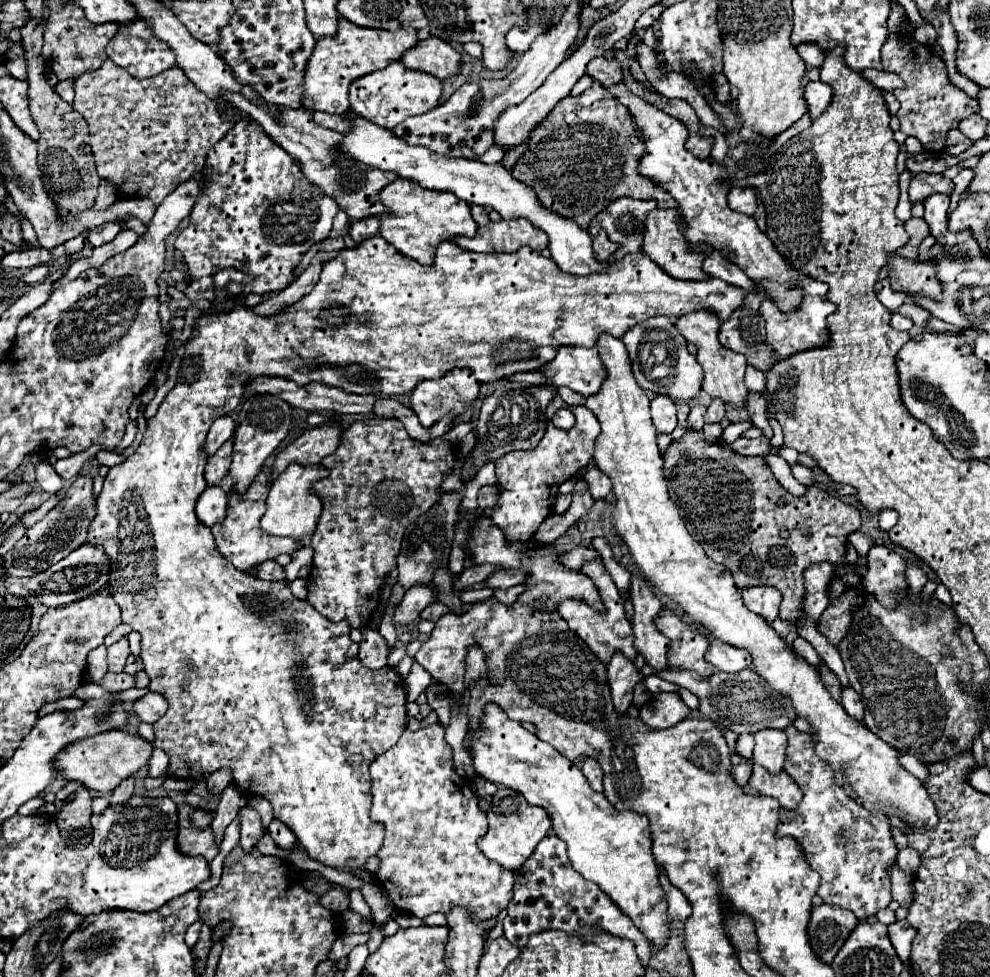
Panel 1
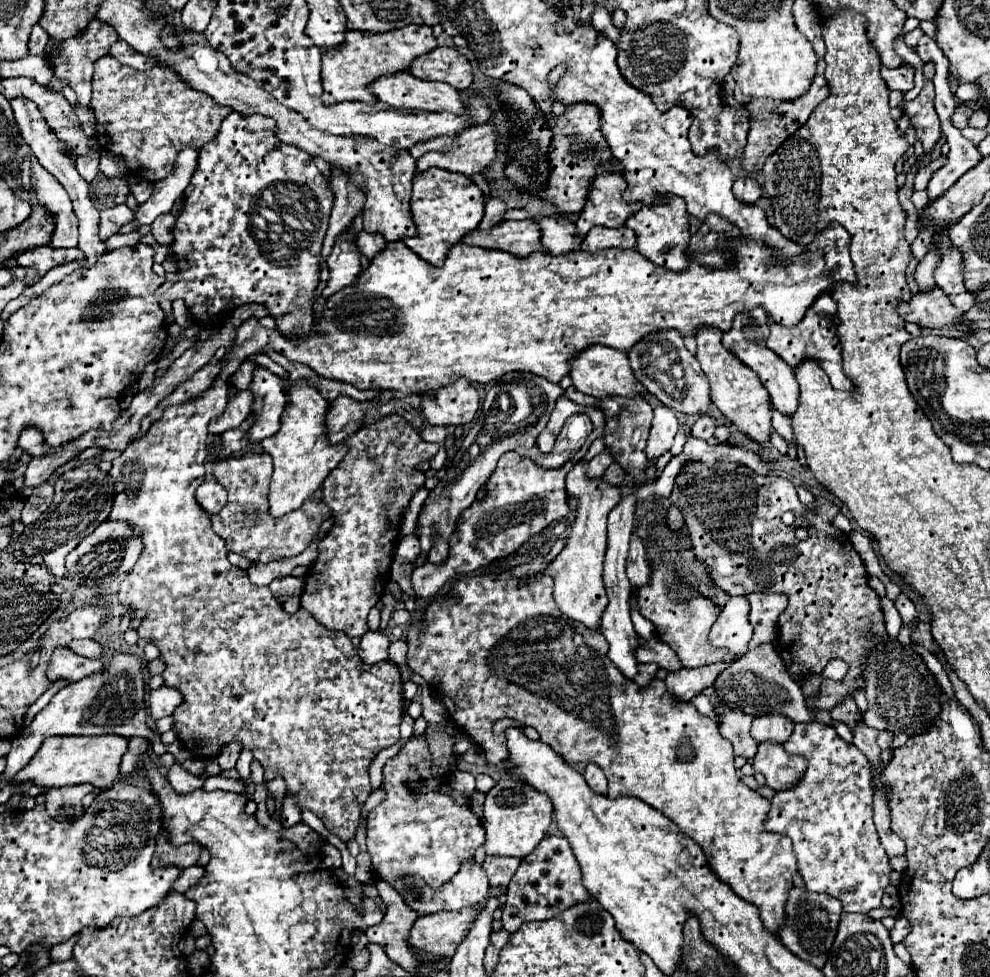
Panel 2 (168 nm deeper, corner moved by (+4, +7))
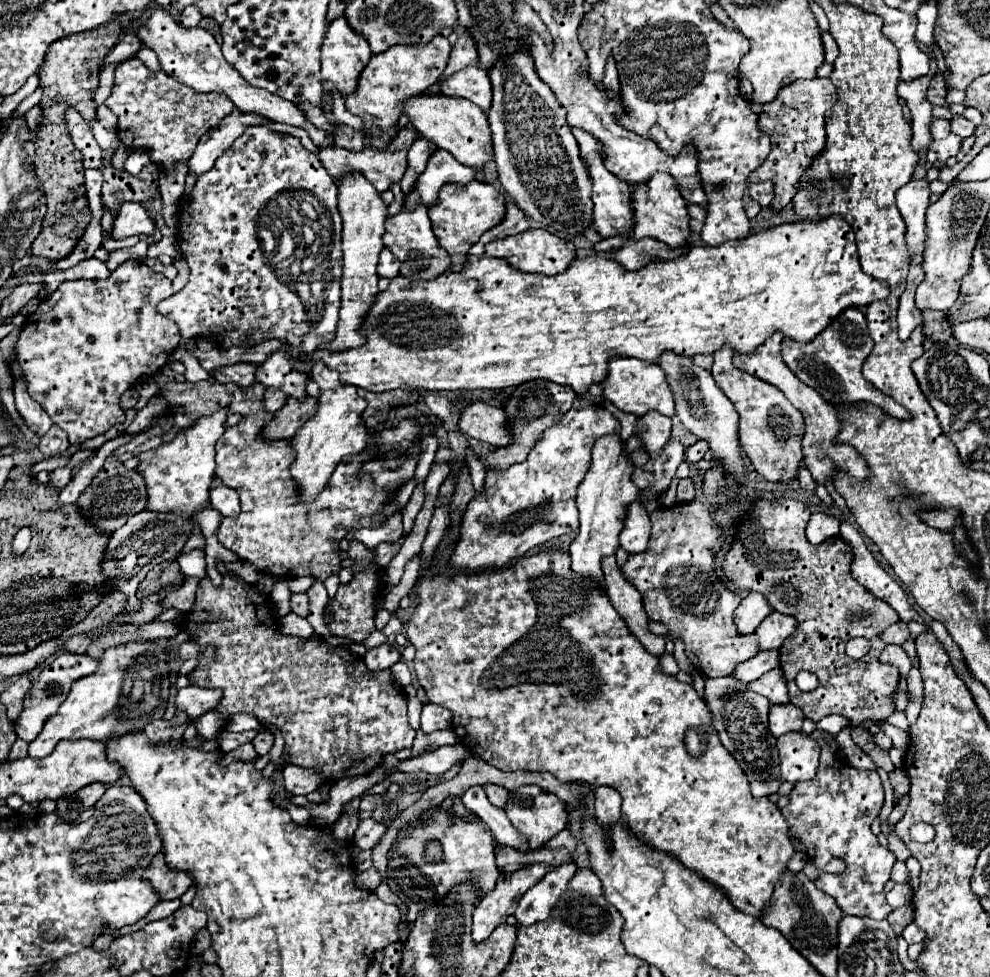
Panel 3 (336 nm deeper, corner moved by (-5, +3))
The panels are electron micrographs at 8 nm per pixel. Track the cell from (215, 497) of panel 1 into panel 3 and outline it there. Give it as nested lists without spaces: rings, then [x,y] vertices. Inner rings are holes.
[[[216,486],[210,490],[210,504],[216,508],[222,516],[238,516],[240,512],[240,500],[238,494],[228,486]]]

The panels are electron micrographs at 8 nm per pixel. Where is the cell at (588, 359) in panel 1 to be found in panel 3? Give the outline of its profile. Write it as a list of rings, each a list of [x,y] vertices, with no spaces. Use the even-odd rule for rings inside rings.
[[[612,358],[610,360],[610,374],[606,382],[602,382],[604,388],[604,398],[612,400],[614,406],[618,406],[624,412],[630,412],[634,416],[642,416],[650,410],[656,410],[664,416],[674,416],[676,414],[676,404],[674,404],[674,394],[670,390],[670,384],[666,380],[666,372],[652,362],[642,362],[636,358]]]

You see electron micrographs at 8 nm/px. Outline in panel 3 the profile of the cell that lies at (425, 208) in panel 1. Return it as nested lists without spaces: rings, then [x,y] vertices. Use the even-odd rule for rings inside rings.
[[[468,182],[468,184],[446,184],[440,190],[440,204],[428,208],[428,216],[432,220],[432,230],[440,242],[440,246],[450,254],[452,266],[450,270],[460,272],[468,250],[480,240],[480,236],[498,226],[506,216],[506,198],[502,192],[498,192],[492,184],[484,182]]]

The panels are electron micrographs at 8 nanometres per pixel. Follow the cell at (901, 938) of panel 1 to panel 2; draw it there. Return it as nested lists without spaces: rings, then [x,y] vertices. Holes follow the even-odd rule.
[[[899,916],[897,922],[895,922],[895,926],[891,928],[891,940],[893,940],[893,944],[903,942],[903,938],[909,934],[909,930],[911,930],[909,920],[905,916]]]

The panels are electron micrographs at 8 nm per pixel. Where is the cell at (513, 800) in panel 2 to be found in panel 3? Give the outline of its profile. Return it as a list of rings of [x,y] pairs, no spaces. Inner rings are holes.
[[[522,786],[522,788],[514,790],[506,804],[506,816],[522,834],[526,834],[526,838],[530,842],[530,850],[542,848],[552,836],[556,836],[568,824],[566,804],[558,796],[542,790],[540,786]]]

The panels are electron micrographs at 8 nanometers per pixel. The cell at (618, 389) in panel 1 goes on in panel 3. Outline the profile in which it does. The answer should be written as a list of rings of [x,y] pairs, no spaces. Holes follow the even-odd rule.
[[[650,412],[638,418],[636,422],[636,434],[642,436],[646,450],[650,454],[658,454],[668,444],[670,432],[672,432],[672,420],[662,414]]]

